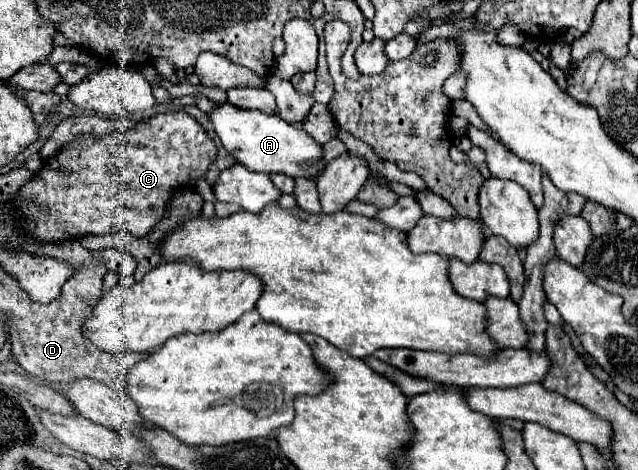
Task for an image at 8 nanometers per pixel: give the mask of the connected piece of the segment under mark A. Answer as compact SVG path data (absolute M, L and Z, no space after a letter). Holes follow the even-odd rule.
M220 104L208 112L216 134L220 136L224 148L246 168L264 174L286 174L290 178L310 178L316 180L324 168L322 144L318 144L304 128L296 128L282 122L278 114L262 114L258 110L242 110L232 104ZM322 160L322 162L320 162Z

